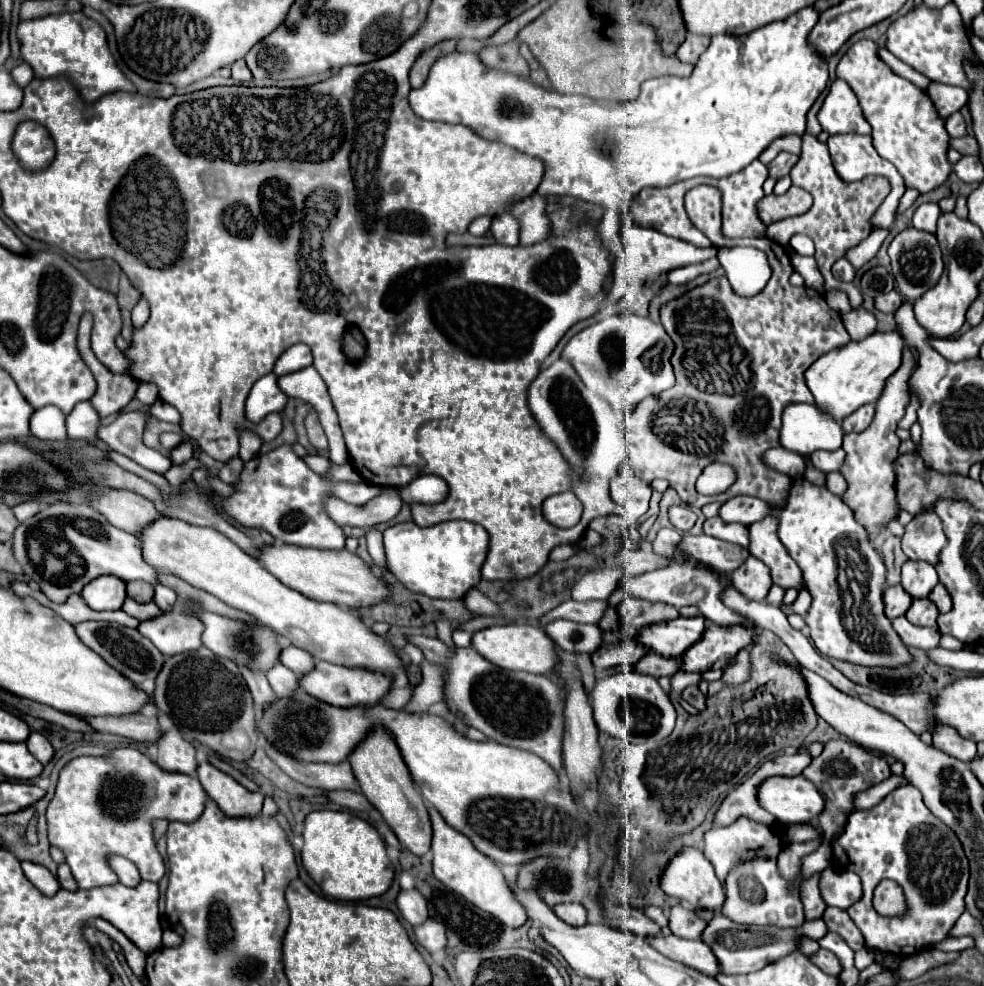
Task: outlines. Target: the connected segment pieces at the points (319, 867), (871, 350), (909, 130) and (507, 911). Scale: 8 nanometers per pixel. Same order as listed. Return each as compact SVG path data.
M318 810L306 816L302 836L302 864L328 896L336 900L364 900L382 896L390 888L394 880L394 868L386 854L382 836L370 822L350 812Z
M898 330L882 332L866 336L864 340L850 340L846 346L840 346L824 356L820 356L806 370L806 384L814 394L818 408L828 410L834 418L846 418L860 406L868 402L876 402L882 396L886 386L886 378L890 378L902 364L904 338Z
M856 42L842 56L836 74L846 80L858 96L862 112L872 126L876 152L896 166L904 186L914 188L920 194L942 186L952 172L948 162L950 136L944 128L944 120L934 112L926 92L920 92L920 88L912 86L908 80L892 74L890 68L878 58L874 42Z
M430 806L428 812L430 812L432 828L434 828L434 838L432 838L434 876L440 882L444 882L450 890L456 890L456 894L468 898L468 902L472 902L474 906L480 906L480 910L488 910L490 914L496 914L496 918L500 918L504 926L512 926L512 928L522 926L528 920L526 910L514 898L514 892L510 890L498 864L490 860L486 854L482 854L480 850L476 850L476 846L470 842L468 836L448 826L434 806Z

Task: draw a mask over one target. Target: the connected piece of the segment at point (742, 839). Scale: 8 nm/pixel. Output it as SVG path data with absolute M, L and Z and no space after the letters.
M740 816L736 822L724 828L712 828L704 834L702 852L712 862L716 876L724 884L732 868L742 860L744 850L760 850L764 846L774 846L780 850L780 838L772 828L760 824L752 818Z

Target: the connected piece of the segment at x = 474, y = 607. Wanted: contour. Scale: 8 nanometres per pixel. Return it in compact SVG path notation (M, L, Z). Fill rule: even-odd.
M475 588L466 594L464 603L469 611L477 615L497 616L499 613L498 605Z

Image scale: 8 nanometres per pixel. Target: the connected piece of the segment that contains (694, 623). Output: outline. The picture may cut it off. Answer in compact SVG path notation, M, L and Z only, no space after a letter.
M678 616L676 620L648 626L648 630L644 630L644 634L638 634L634 640L644 642L644 646L648 646L656 654L674 658L674 656L682 656L694 642L698 642L704 630L706 630L706 618Z

